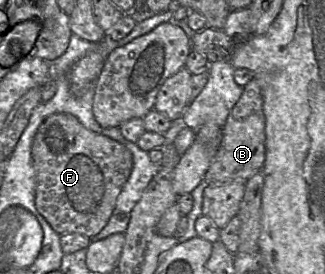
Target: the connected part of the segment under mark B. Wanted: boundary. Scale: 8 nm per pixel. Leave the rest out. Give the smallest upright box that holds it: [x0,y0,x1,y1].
[204,79,266,185]

